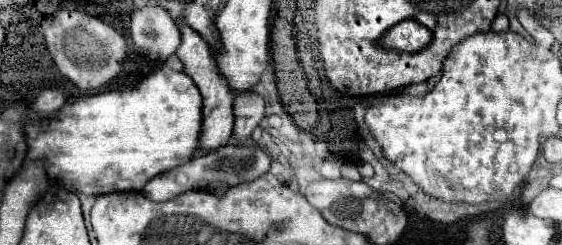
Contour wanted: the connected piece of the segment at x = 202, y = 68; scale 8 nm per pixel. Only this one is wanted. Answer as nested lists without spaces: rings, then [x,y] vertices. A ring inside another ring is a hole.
[[[176,18],[176,26],[182,34],[182,44],[176,50],[176,56],[182,60],[184,72],[196,82],[196,86],[204,98],[204,126],[202,126],[202,136],[200,136],[202,152],[214,150],[218,146],[228,144],[228,140],[230,140],[230,134],[234,128],[234,110],[232,110],[234,96],[232,96],[232,90],[230,90],[226,76],[222,76],[222,72],[216,66],[216,56],[212,54],[210,46],[202,40],[202,36],[196,30],[192,30],[190,26],[186,26],[182,22],[182,18]],[[230,112],[232,112],[232,118],[230,118]]]

